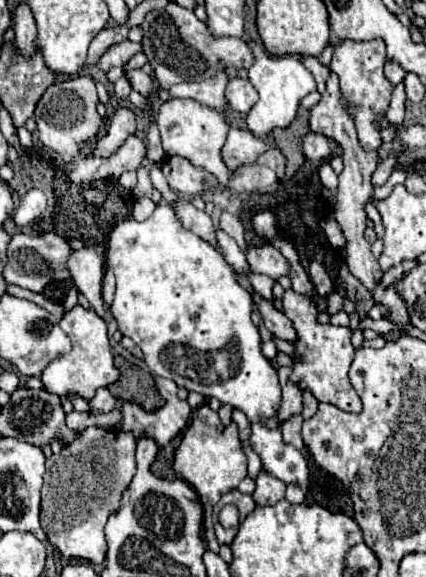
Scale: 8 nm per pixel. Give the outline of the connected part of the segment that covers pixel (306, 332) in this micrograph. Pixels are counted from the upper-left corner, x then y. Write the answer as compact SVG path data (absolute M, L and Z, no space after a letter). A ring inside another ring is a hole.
M288 289L284 295L284 315L292 321L296 333L298 333L298 341L294 343L294 347L298 349L298 353L302 357L302 361L294 361L294 371L292 371L290 379L300 389L310 389L314 393L314 397L322 403L336 405L342 411L352 411L352 413L362 411L362 401L348 381L348 369L354 359L354 347L350 343L352 331L348 327L334 327L328 323L320 325L316 321L318 311L316 311L314 303L308 297L294 293L292 289Z

